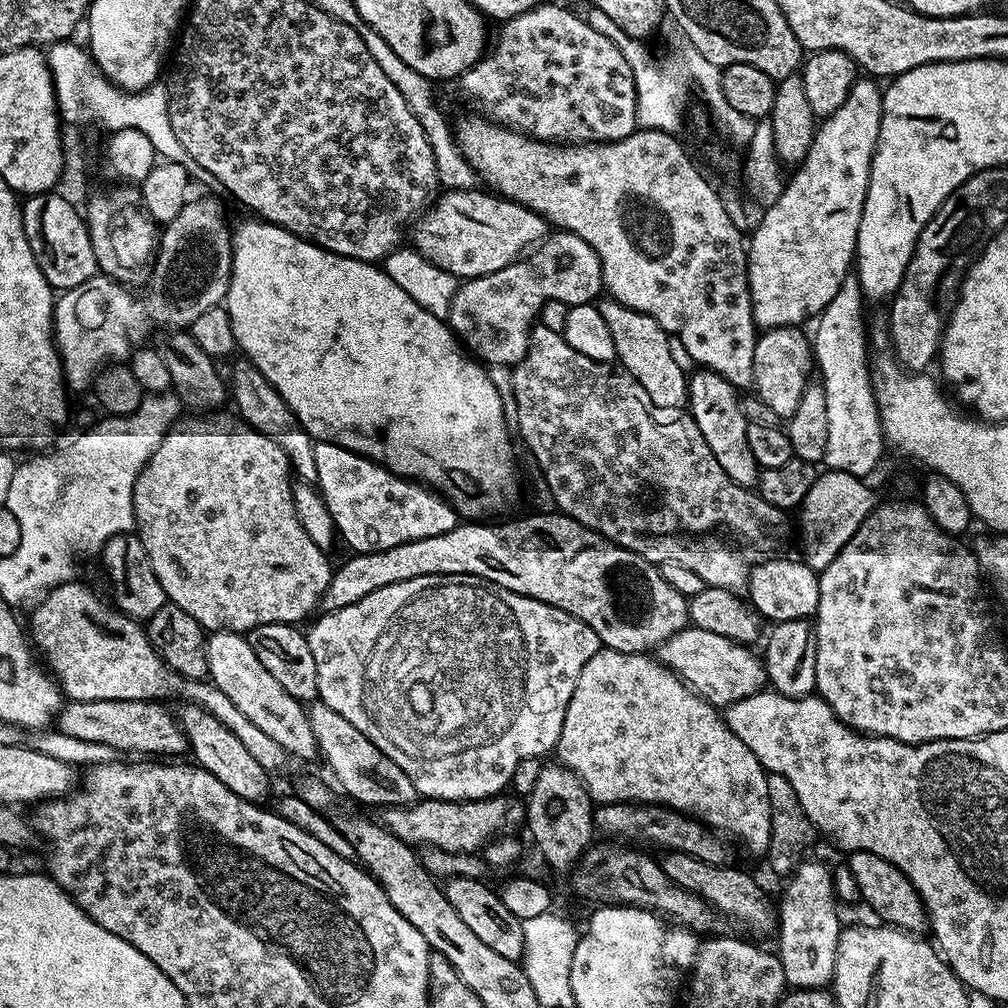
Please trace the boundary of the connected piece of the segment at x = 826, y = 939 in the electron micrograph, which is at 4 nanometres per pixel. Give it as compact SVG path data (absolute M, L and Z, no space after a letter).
M801 859L787 880L788 885L780 896L780 906L778 902L778 955L784 983L792 988L824 988L832 982L842 929L840 916L836 913L838 901L832 890L832 868L820 860Z

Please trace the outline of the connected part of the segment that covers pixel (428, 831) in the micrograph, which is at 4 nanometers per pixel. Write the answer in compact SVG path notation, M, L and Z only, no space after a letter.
M512 794L487 796L484 800L420 798L407 806L385 807L383 812L384 827L410 845L441 848L443 852L467 852L469 854L483 849L493 838L511 829L508 828L511 824L516 824L519 820L521 823L526 816L525 805Z

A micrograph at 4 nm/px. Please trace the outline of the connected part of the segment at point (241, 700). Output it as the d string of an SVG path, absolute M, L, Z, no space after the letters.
M227 630L213 631L208 636L206 658L211 683L216 684L218 690L222 690L222 694L226 694L226 698L230 698L230 702L234 702L234 706L238 706L238 710L258 726L258 730L274 738L274 742L285 748L291 757L308 760L317 755L316 739L310 730L305 705L286 694L274 674L258 662L258 654L254 654L247 635Z

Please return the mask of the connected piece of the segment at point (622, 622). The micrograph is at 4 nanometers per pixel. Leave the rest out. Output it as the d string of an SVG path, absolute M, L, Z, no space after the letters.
M537 511L536 516L524 516L521 520L508 520L505 524L484 524L488 522L460 522L446 534L434 534L434 538L418 538L414 542L402 542L402 546L390 546L388 550L357 552L332 573L318 608L321 613L337 612L342 606L382 590L382 586L394 586L394 582L406 582L410 578L422 578L430 574L470 574L491 584L514 590L534 598L543 604L561 608L566 614L581 620L594 634L598 634L605 648L623 652L642 652L659 649L666 638L689 627L688 600L666 578L662 578L659 567L638 553L626 550L621 544L606 539L601 532L582 526L564 512Z

